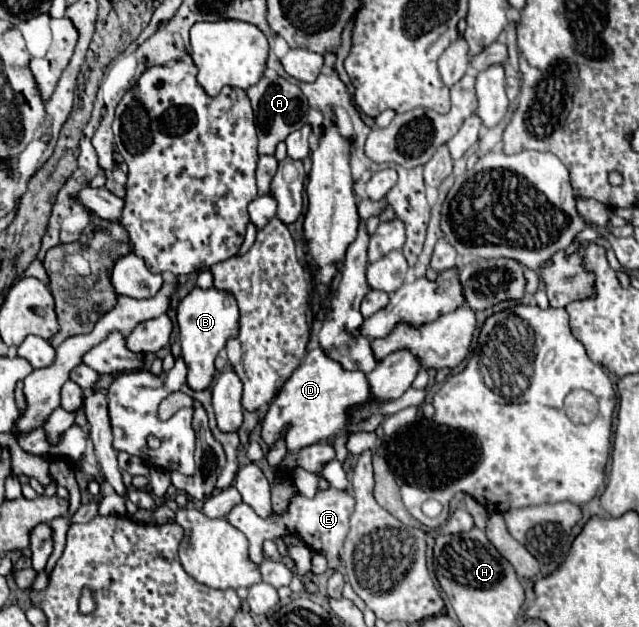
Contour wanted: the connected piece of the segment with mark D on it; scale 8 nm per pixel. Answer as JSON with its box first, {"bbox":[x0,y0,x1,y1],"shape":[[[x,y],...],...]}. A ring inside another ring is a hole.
{"bbox":[263,349,371,451],"shape":[[[321,349],[307,353],[303,363],[287,377],[281,385],[277,397],[269,403],[269,411],[263,419],[263,441],[273,447],[281,429],[287,427],[285,445],[287,451],[299,451],[307,445],[331,439],[347,425],[347,409],[371,401],[371,391],[365,373],[361,371],[343,371],[339,363],[331,361]]]}

